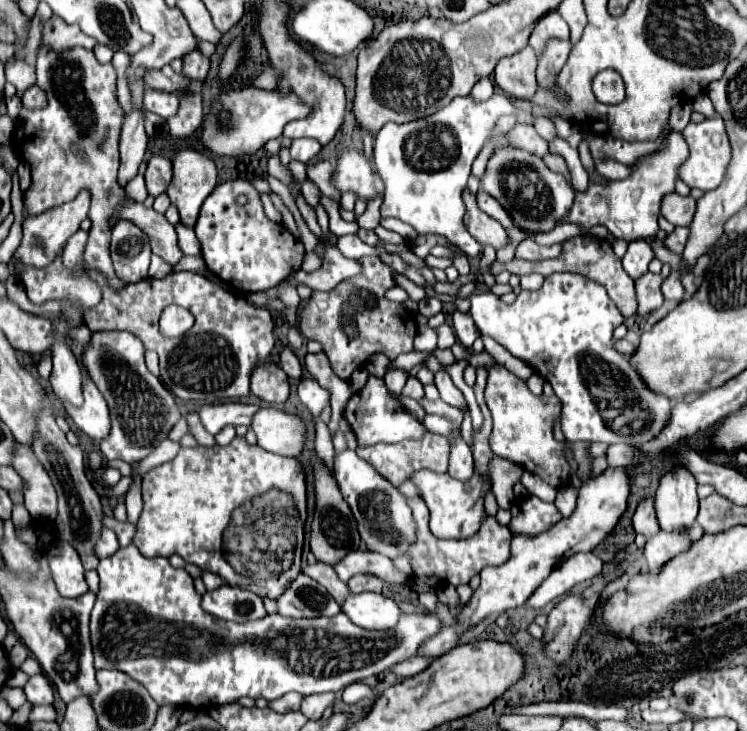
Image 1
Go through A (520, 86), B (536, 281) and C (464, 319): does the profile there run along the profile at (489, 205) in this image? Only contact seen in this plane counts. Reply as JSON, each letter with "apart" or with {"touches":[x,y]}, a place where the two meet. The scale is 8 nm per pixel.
{"A":"apart","B":"apart","C":"apart"}

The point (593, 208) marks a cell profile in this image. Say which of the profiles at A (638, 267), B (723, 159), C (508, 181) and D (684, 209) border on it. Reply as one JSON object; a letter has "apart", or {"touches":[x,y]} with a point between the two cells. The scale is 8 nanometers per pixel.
{"A":{"touches":[639,239]},"B":{"touches":[684,158]},"C":{"touches":[569,209]},"D":{"touches":[661,199]}}

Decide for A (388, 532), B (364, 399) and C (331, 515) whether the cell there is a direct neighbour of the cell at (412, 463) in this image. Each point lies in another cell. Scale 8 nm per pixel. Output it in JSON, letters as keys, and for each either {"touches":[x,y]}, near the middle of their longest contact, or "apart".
{"A":{"touches":[375,469]},"B":{"touches":[393,442]},"C":"apart"}

